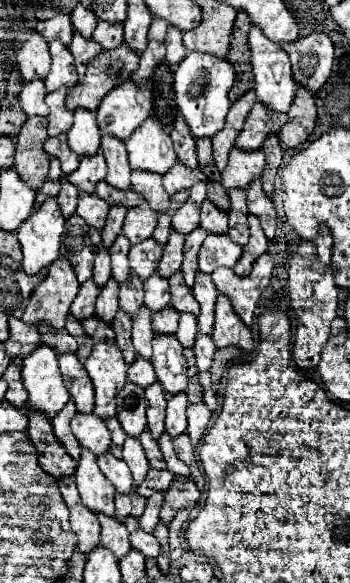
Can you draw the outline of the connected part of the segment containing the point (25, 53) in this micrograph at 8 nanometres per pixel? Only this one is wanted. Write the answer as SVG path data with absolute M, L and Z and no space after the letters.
M33 32L31 38L23 44L23 48L17 52L17 64L25 82L37 76L43 78L49 72L49 46L39 32Z

